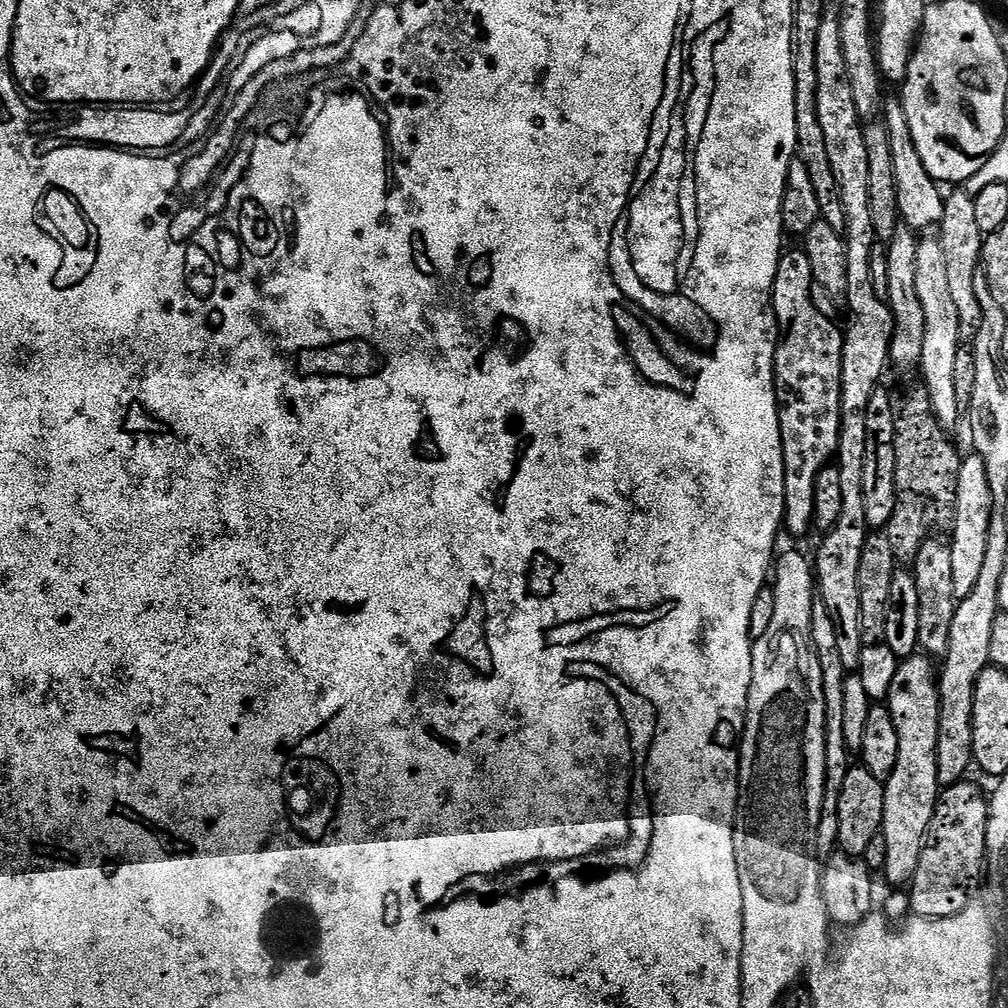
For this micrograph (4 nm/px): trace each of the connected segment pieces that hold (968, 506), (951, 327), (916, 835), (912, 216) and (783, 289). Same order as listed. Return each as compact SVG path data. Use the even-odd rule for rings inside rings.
M975 454L965 455L958 470L958 486L956 487L956 511L951 521L952 553L950 554L954 570L954 594L963 598L974 590L974 582L978 582L978 573L982 571L982 562L986 558L986 538L990 534L990 518L992 517L992 495L990 481L986 478L986 466L982 458Z
M928 234L918 243L918 262L914 262L918 285L918 302L922 302L922 315L926 317L926 334L922 342L922 358L918 365L924 371L924 384L928 400L932 403L932 412L936 415L941 428L952 430L956 423L961 423L962 413L958 410L958 394L954 391L954 358L958 358L958 350L962 346L958 310L954 307L954 297L950 295L950 282L946 279L946 250L942 250L939 239Z
M915 654L901 663L898 674L894 674L894 686L890 686L890 694L886 701L888 713L894 718L894 726L898 730L898 766L894 766L894 774L884 784L884 826L882 829L882 844L884 840L884 876L892 883L892 886L904 886L911 881L912 876L918 870L918 858L924 849L924 841L928 838L928 827L932 825L932 815L936 809L937 799L942 791L942 782L938 778L938 766L936 765L936 747L938 746L938 726L940 725L940 689L938 687L938 672L932 669L933 661L927 655Z
M889 99L882 108L882 122L888 127L888 137L890 138L890 154L894 158L894 182L898 190L898 210L903 223L907 224L913 230L921 230L920 228L928 228L924 230L932 230L939 225L942 214L944 213L945 197L942 195L941 185L930 178L930 174L926 174L926 166L922 166L922 157L918 154L918 146L914 146L914 138L910 134L910 122L906 122L906 110L903 103L899 99Z
M802 250L785 251L778 262L772 287L772 312L778 325L776 346L776 405L780 408L780 433L784 459L784 523L792 536L812 532L815 480L819 472L837 459L840 450L840 399L842 398L842 354L844 332L837 321L818 314L812 301L810 258Z

